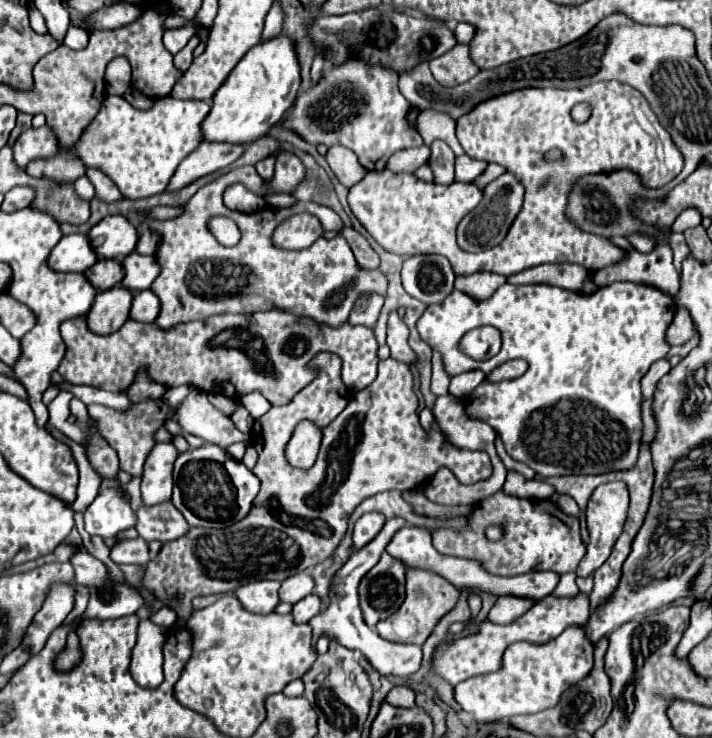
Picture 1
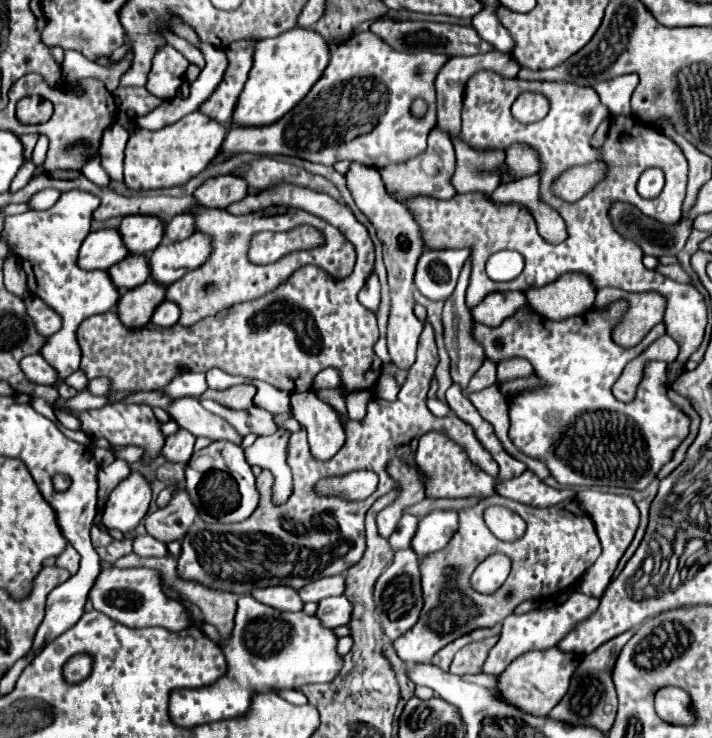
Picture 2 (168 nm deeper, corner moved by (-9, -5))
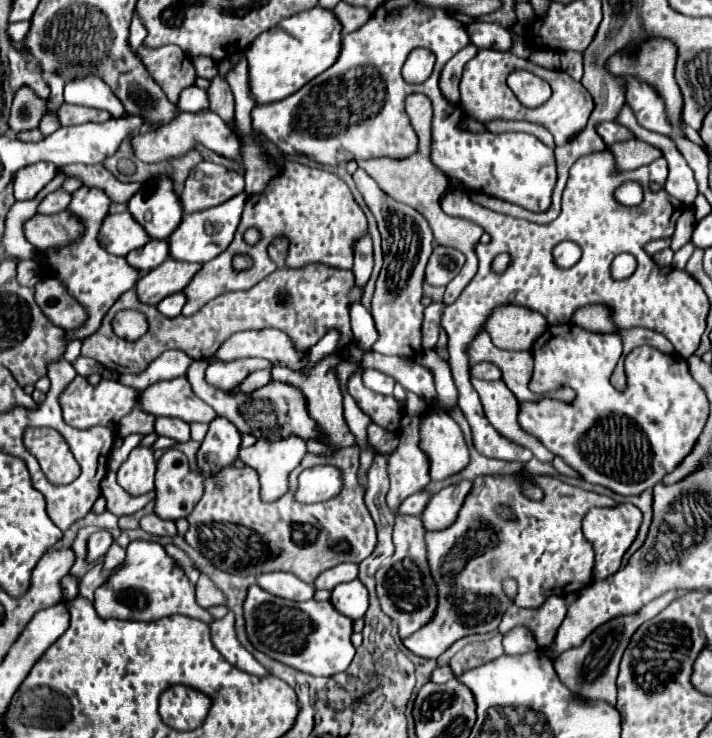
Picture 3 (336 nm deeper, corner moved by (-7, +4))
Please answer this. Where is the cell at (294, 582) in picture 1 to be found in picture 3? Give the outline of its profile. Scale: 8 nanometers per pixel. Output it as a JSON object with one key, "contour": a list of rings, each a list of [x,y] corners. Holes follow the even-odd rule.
{"contour":[[[341,563],[337,567],[331,567],[331,569],[323,571],[319,575],[319,579],[315,579],[313,587],[331,591],[335,585],[347,583],[347,581],[353,581],[353,579],[357,579],[357,565],[355,563]]]}

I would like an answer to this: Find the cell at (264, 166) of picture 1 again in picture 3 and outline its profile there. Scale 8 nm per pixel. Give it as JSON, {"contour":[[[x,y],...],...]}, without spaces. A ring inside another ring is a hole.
{"contour":[[[239,193],[233,199],[211,207],[207,211],[199,211],[195,215],[185,215],[179,223],[179,227],[171,233],[169,237],[169,257],[175,261],[185,261],[185,263],[207,263],[213,257],[217,257],[223,249],[227,249],[227,245],[233,239],[233,233],[239,225],[239,215],[243,211],[243,205],[247,201],[247,193]]]}

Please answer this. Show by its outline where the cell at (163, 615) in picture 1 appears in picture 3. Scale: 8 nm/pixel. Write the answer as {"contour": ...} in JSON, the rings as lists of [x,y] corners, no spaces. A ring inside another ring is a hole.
{"contour":[[[131,541],[127,547],[127,557],[121,567],[109,575],[95,591],[95,609],[99,617],[109,619],[131,619],[131,621],[151,621],[169,615],[187,615],[199,621],[211,621],[207,609],[199,607],[195,601],[195,587],[189,583],[185,573],[167,557],[159,543]]]}

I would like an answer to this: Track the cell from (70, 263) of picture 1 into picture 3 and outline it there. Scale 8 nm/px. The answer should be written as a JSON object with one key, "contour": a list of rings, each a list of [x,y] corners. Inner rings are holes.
{"contour":[[[129,211],[107,215],[99,229],[99,243],[111,255],[125,257],[129,251],[143,247],[149,241],[149,235],[143,227],[131,217]]]}

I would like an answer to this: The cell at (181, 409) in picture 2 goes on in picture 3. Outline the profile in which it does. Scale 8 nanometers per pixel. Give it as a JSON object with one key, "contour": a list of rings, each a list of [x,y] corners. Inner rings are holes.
{"contour":[[[187,377],[157,381],[139,395],[143,411],[157,417],[179,417],[187,423],[211,423],[217,413],[193,391]]]}

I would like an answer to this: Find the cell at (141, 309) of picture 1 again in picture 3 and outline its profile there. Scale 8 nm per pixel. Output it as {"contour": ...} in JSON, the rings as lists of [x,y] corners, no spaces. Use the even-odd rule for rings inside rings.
{"contour":[[[175,293],[175,295],[167,297],[167,299],[163,299],[163,301],[157,305],[157,309],[159,309],[165,317],[177,317],[177,315],[181,313],[183,305],[185,305],[185,295],[183,295],[183,293]]]}

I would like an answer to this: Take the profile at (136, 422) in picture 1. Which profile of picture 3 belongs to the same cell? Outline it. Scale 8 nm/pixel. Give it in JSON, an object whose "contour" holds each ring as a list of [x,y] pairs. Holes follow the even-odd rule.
{"contour":[[[77,375],[65,387],[65,391],[61,393],[59,401],[61,401],[61,407],[63,407],[63,419],[71,427],[89,429],[93,425],[105,425],[109,429],[115,429],[117,423],[119,423],[119,419],[125,417],[139,403],[139,391],[133,389],[133,387],[121,385],[119,381],[109,381],[109,379],[103,379],[101,385],[93,387],[93,385],[87,383],[85,377]]]}

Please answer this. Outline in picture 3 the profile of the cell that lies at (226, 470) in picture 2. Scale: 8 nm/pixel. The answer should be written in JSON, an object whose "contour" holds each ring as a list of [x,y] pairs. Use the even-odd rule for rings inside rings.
{"contour":[[[223,417],[211,421],[209,431],[197,453],[197,463],[201,473],[205,477],[215,475],[223,467],[233,465],[239,457],[239,445],[241,445],[241,435],[237,433],[231,421]]]}

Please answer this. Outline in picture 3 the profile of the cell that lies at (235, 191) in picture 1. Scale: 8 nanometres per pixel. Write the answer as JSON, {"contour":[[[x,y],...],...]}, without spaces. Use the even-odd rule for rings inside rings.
{"contour":[[[201,161],[185,181],[185,189],[181,193],[183,211],[195,213],[215,207],[241,193],[243,187],[243,175],[239,175],[237,171],[209,161]]]}

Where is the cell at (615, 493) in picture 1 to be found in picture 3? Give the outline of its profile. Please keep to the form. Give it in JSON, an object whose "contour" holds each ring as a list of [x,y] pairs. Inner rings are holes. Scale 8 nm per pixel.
{"contour":[[[617,503],[615,507],[593,507],[593,509],[589,509],[589,513],[583,519],[583,533],[595,549],[593,579],[607,579],[609,575],[613,575],[619,569],[623,553],[629,549],[629,545],[633,543],[633,539],[639,531],[641,517],[643,517],[641,511],[631,503]]]}

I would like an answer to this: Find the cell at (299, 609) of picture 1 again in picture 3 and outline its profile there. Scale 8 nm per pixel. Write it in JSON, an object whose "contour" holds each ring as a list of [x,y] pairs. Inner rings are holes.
{"contour":[[[361,581],[341,583],[331,591],[331,605],[349,619],[359,619],[367,611],[367,589]]]}

